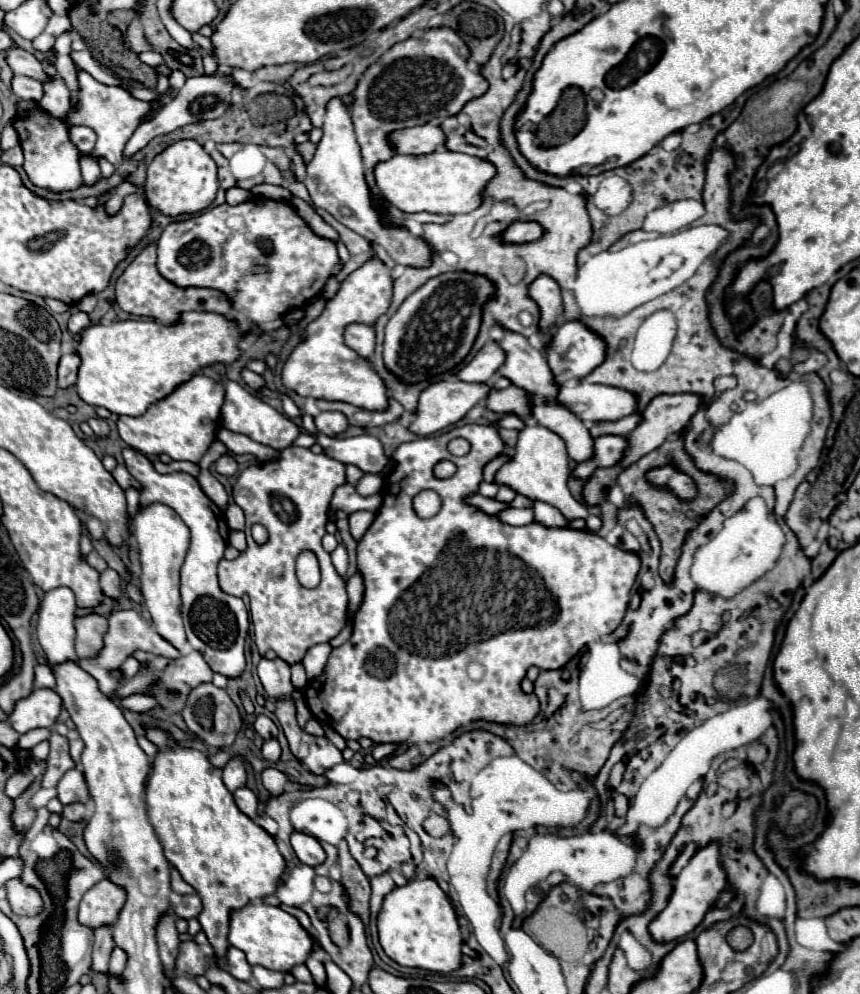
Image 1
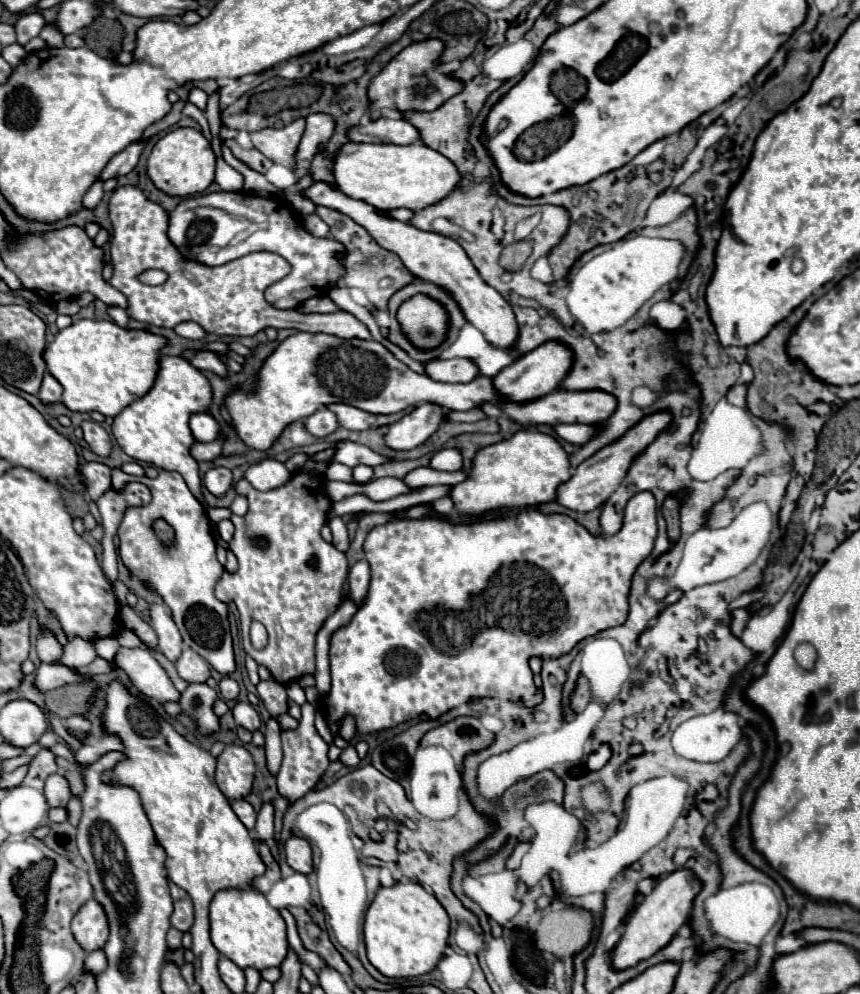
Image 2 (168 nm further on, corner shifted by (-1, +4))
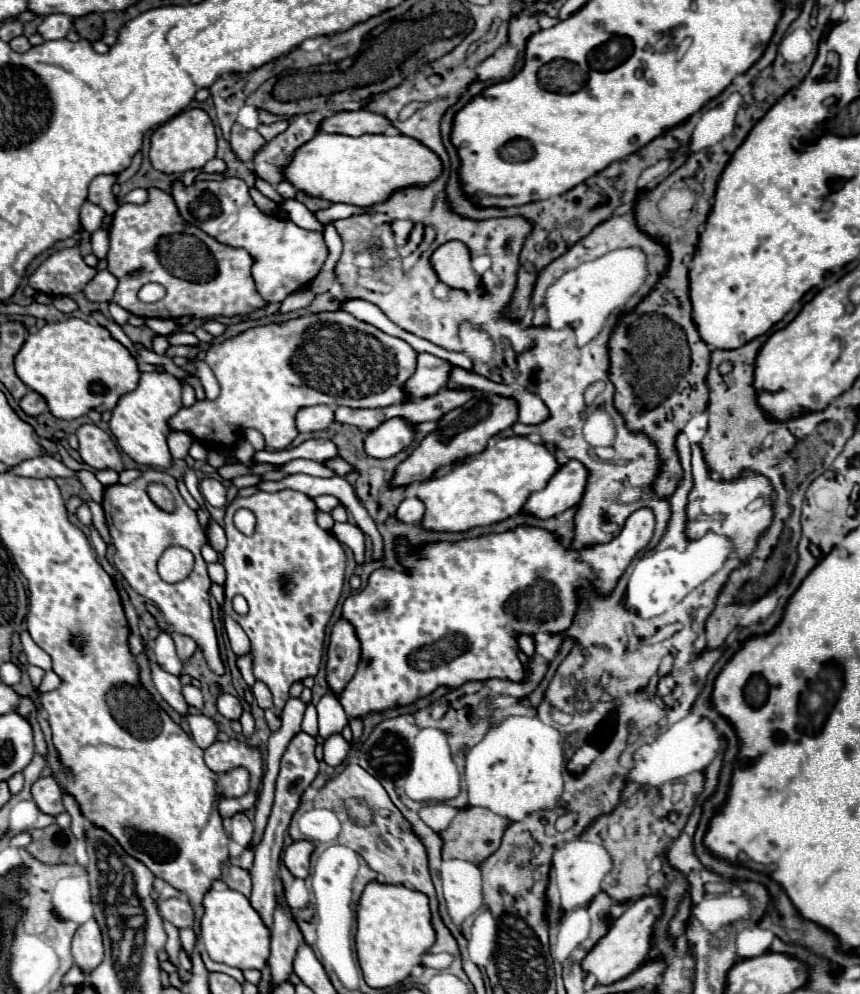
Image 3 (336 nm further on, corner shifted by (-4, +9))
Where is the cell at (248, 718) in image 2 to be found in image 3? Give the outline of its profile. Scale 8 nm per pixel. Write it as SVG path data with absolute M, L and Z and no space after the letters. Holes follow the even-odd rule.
M221 693L221 695L219 695L217 709L219 709L219 713L221 713L223 717L227 717L227 719L239 719L241 713L243 713L241 701L239 701L235 695L229 695L229 693Z

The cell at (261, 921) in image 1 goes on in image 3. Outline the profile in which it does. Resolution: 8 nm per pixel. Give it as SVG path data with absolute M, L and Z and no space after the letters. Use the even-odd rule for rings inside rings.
M215 887L205 895L203 905L201 939L209 957L239 969L263 969L271 951L271 929L265 925L259 911L253 909L251 901L229 887Z

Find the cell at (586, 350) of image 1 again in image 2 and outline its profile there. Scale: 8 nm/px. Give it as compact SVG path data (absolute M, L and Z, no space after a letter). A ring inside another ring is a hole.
M546 342L540 348L528 352L524 358L514 360L512 366L508 366L498 376L494 376L492 384L494 384L494 388L496 388L496 392L500 394L502 400L506 400L506 402L512 400L516 404L524 404L524 402L538 400L538 398L558 390L560 388L560 380L566 376L570 366L572 366L570 348L566 348L560 342ZM544 354L546 354L546 362L544 362Z

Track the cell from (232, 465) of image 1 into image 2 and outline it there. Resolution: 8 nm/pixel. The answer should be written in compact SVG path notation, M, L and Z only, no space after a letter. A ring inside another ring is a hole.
M212 468L204 474L202 484L210 494L214 494L216 498L222 498L232 486L232 472L228 468Z

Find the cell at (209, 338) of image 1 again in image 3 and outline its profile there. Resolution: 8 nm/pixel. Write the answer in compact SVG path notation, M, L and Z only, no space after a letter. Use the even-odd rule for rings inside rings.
M71 317L61 323L47 323L39 333L29 335L27 343L15 357L15 369L23 383L27 383L27 387L39 391L47 399L49 411L59 419L75 419L89 413L91 409L97 409L101 413L111 411L117 401L125 393L131 393L139 383L139 363L131 355L131 351L121 345L103 325L89 323L77 317Z

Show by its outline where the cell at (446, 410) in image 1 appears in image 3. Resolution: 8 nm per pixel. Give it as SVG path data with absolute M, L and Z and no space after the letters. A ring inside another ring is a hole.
M393 417L365 435L369 457L385 459L405 451L415 441L415 425L405 417Z

